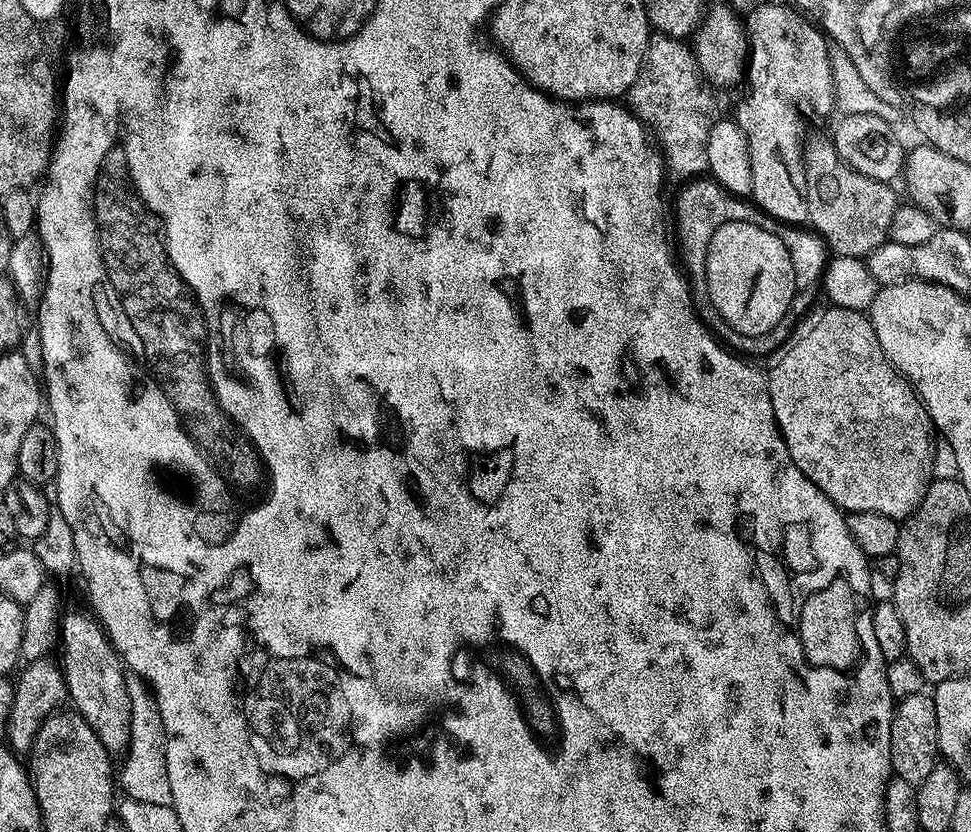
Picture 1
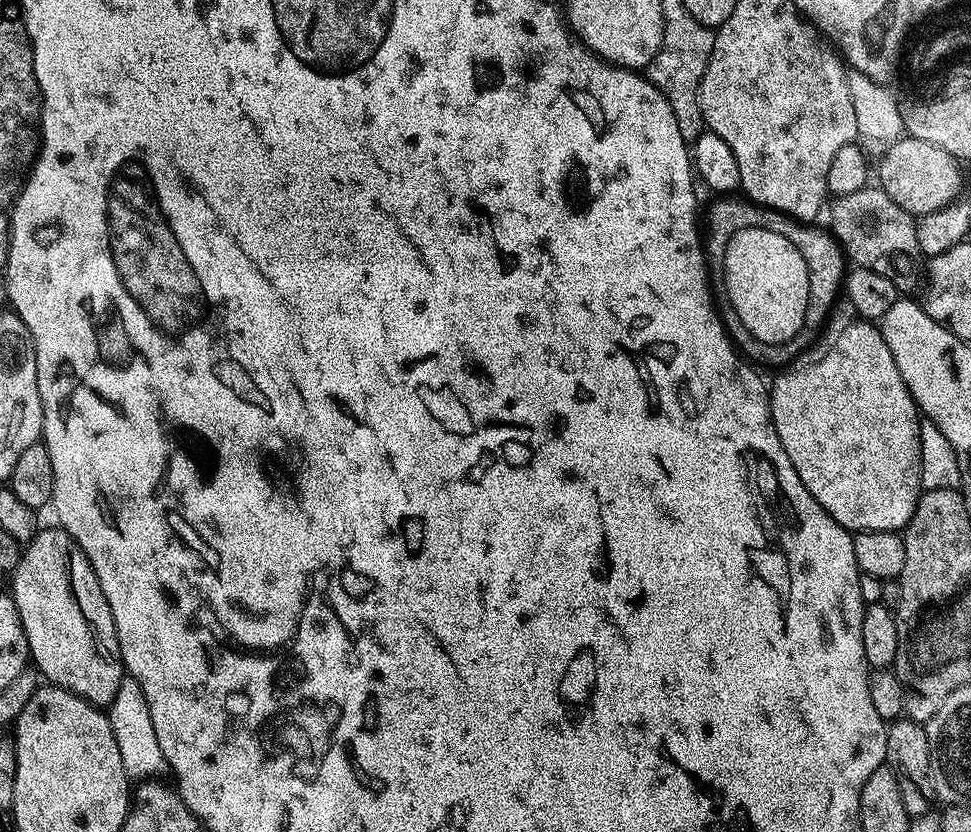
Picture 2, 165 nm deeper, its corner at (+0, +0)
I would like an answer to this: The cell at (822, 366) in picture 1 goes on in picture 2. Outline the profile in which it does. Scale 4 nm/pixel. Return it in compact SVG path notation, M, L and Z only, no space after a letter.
M853 322L838 336L838 342L830 346L830 350L815 357L813 364L793 363L775 374L776 381L770 384L772 402L772 421L774 430L778 430L778 438L782 438L782 446L786 454L790 454L790 462L794 462L794 470L798 470L798 478L802 478L802 486L814 494L818 506L834 518L849 532L869 532L870 530L886 530L900 532L908 527L910 518L920 500L920 422L921 415L914 398L906 390L906 382L902 382L902 374L898 374L898 365L894 363L894 354L890 354L890 346L886 346L886 338L882 338L879 327L872 322Z

